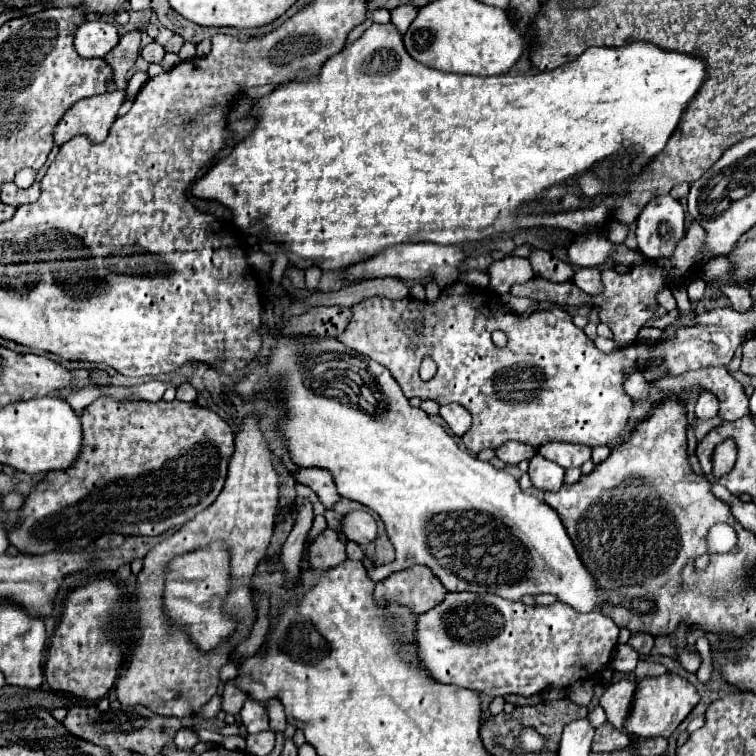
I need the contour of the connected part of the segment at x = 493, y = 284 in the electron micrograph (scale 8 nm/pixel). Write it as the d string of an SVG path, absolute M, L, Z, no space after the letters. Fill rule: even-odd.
M508 256L504 260L494 262L488 268L488 274L490 274L490 288L496 294L506 294L512 284L524 284L534 276L530 262L526 258L516 256Z

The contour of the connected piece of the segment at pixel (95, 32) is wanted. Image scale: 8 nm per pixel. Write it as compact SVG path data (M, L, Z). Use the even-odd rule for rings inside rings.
M86 20L76 32L76 52L82 58L104 58L116 44L120 36L114 24L104 20Z

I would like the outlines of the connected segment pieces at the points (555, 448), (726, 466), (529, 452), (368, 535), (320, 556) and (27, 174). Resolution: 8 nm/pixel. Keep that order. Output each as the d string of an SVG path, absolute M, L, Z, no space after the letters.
M560 442L544 444L540 446L538 452L544 454L548 460L558 462L564 468L580 468L592 456L590 446L562 446Z
M726 440L714 452L714 472L716 472L716 476L720 478L720 476L728 474L732 470L734 462L736 462L736 444L732 440Z
M506 442L496 450L496 456L506 464L520 464L522 460L530 460L536 450L536 446L528 446L522 442Z
M352 510L340 518L340 532L360 546L370 544L376 538L376 520L364 510Z
M330 528L324 534L320 534L316 542L312 542L310 550L310 560L316 570L326 570L328 566L332 568L346 560L346 542L342 542L338 538L338 532Z
M24 168L24 170L20 170L20 172L16 174L14 184L16 184L18 188L30 188L32 182L34 182L34 178L36 178L36 172L34 172L32 168Z

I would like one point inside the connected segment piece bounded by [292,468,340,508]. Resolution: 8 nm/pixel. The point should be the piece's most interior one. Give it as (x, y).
(320, 481)

